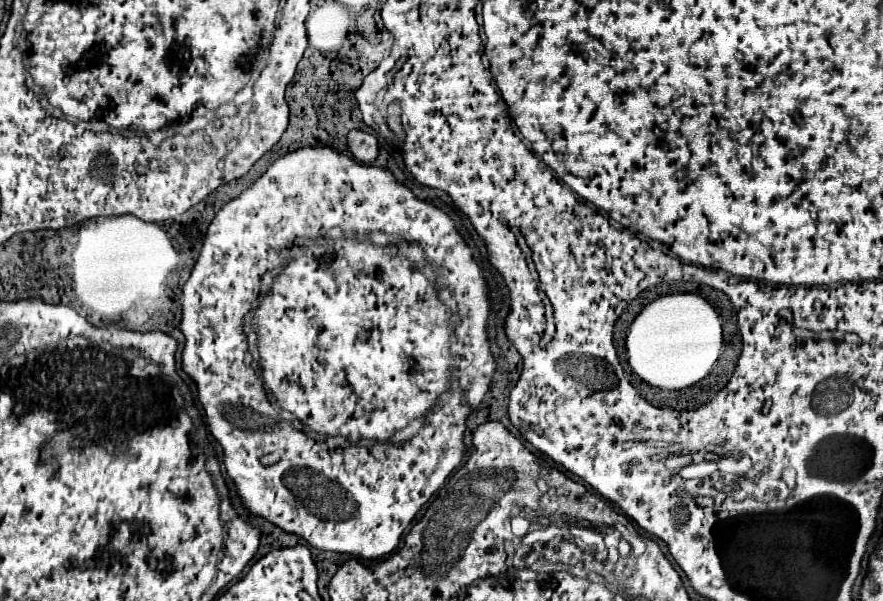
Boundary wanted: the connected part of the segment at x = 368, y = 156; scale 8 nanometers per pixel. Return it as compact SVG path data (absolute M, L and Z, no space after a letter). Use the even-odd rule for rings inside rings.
M354 129L348 133L348 151L358 163L370 165L378 157L378 141L374 135Z

